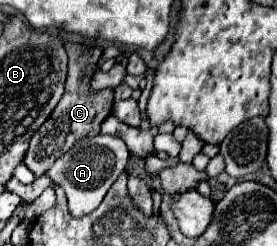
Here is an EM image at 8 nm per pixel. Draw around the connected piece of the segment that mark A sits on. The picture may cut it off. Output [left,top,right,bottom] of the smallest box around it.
[46,135,130,217]

